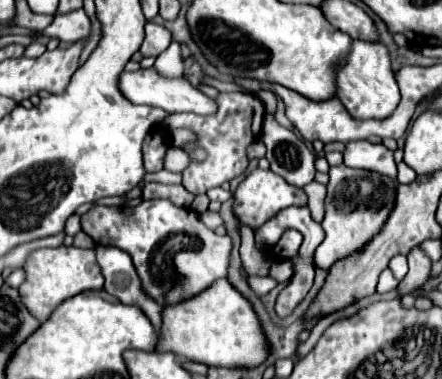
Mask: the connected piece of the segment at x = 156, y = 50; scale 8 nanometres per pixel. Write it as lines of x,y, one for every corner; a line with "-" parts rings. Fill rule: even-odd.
155,22
145,24
145,40
141,44
141,54
143,56
159,56
171,42
171,32
165,30
163,26

